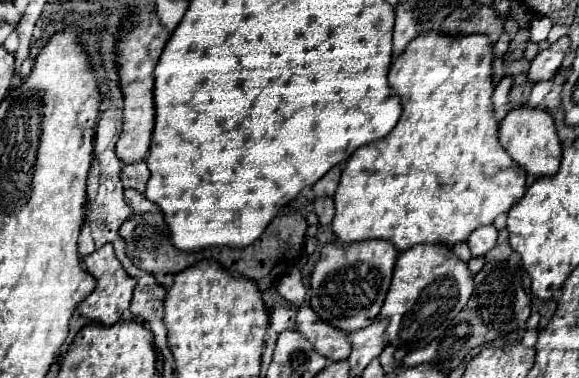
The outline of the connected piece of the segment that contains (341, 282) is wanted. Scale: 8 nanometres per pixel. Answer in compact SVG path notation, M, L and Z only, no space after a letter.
M363 242L363 246L327 244L311 274L309 306L323 322L343 332L355 332L371 326L377 320L389 290L397 256L399 252L389 242Z

